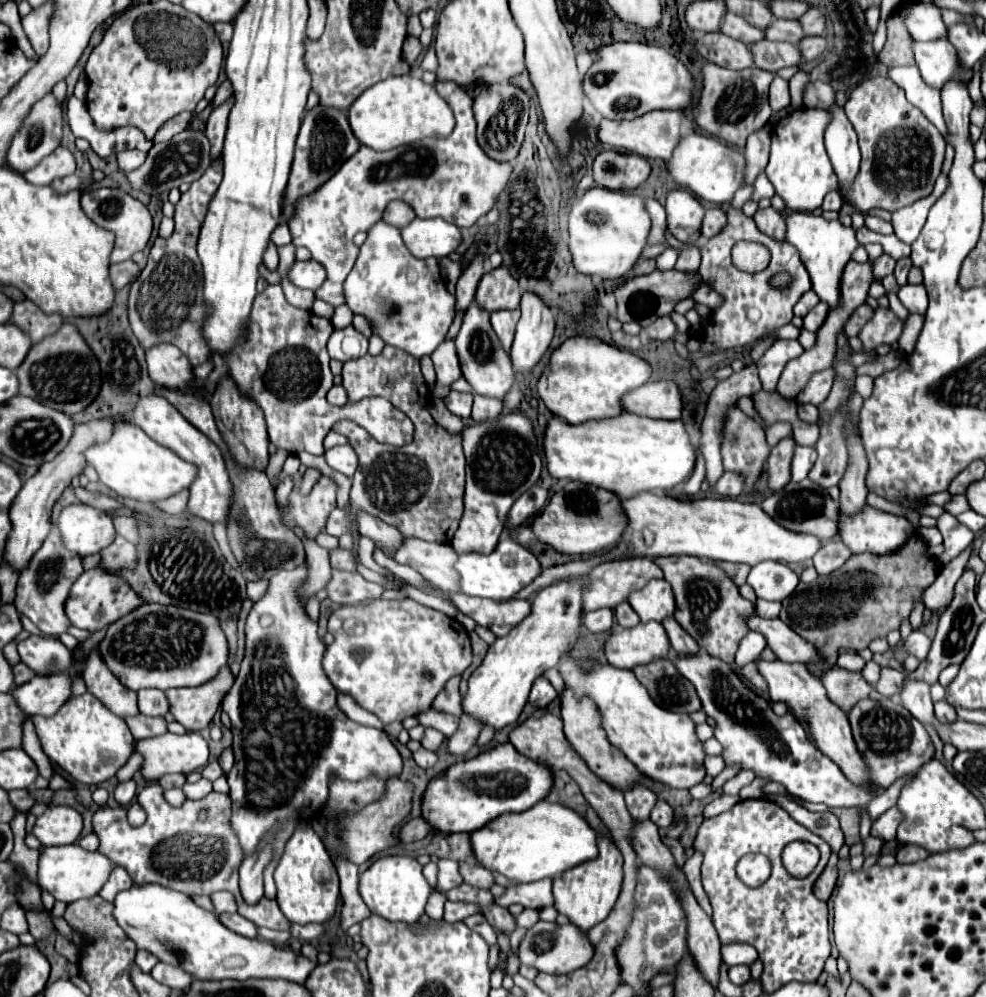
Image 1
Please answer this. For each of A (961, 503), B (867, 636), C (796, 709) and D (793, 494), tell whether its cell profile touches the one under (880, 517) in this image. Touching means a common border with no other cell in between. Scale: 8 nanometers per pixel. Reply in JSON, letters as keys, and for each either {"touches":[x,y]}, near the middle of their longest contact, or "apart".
{"A":"apart","B":{"touches":[887,552]},"C":"apart","D":{"touches":[837,523]}}

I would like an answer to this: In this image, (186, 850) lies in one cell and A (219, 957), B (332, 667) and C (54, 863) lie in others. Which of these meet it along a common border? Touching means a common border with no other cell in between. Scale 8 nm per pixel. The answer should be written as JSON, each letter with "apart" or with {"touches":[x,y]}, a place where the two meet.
{"A":{"touches":[163,886]},"B":"apart","C":{"touches":[107,857]}}

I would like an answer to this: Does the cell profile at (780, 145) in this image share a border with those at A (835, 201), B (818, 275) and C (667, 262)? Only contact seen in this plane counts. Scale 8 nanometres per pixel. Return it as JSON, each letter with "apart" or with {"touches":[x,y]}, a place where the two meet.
{"A":{"touches":[826,195]},"B":{"touches":[801,211]},"C":"apart"}

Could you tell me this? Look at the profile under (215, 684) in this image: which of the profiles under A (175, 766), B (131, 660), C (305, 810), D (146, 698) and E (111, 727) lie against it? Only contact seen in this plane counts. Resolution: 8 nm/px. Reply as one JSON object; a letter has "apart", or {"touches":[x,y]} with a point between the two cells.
{"A":{"touches":[194,730]},"B":{"touches":[199,684]},"C":{"touches":[227,690]},"D":{"touches":[167,701]},"E":"apart"}

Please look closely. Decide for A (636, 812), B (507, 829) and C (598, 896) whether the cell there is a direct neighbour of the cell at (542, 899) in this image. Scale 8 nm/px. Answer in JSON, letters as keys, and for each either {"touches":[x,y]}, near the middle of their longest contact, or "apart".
{"A":"apart","B":{"touches":[535,881]},"C":{"touches":[552,892]}}

